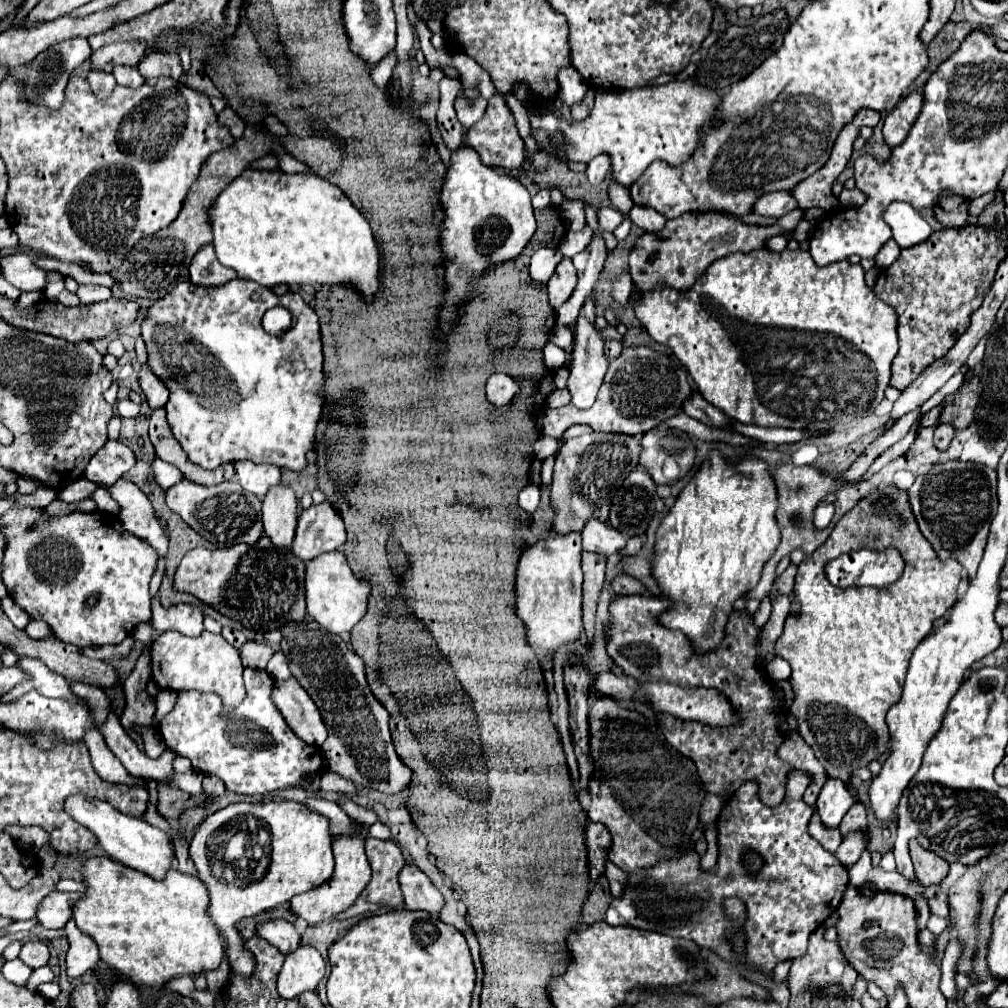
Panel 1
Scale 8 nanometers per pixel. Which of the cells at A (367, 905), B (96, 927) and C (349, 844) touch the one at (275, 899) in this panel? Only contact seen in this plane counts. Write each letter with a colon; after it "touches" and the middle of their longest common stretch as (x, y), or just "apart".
A: apart
B: touches (207, 904)
C: touches (328, 880)

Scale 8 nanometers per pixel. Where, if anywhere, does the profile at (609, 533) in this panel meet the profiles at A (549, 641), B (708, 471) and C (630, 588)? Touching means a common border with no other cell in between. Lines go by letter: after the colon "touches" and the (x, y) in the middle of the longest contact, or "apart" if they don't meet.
A: touches (581, 542)
B: apart
C: apart

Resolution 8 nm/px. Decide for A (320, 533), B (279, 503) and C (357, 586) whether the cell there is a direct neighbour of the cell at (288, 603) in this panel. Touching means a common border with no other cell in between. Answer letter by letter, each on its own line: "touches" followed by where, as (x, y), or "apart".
A: touches (297, 557)
B: touches (273, 545)
C: touches (304, 591)

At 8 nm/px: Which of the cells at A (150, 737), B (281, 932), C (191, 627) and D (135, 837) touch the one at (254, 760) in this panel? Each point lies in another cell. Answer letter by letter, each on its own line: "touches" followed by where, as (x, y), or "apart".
A: touches (162, 737)
B: apart
C: apart
D: apart

